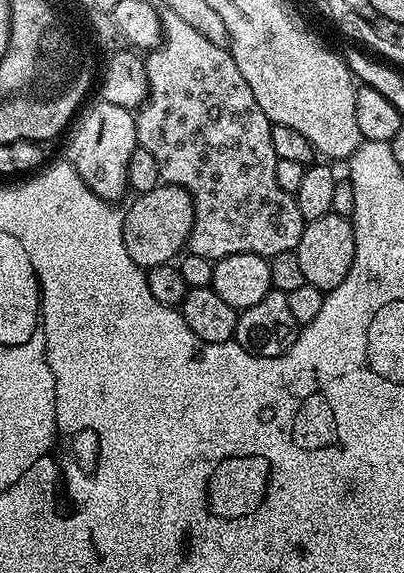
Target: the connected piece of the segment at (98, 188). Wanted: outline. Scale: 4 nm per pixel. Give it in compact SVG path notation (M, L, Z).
M95 100L90 107L83 109L75 117L69 127L66 138L66 158L65 161L84 180L84 184L96 196L100 196L105 202L117 203L117 198L122 198L128 194L128 160L132 160L132 150L139 146L136 138L136 128L133 124L126 126L127 142L125 149L114 150L110 142L102 142L98 146L98 134L106 130L106 126L114 126L118 121L129 123L132 118L131 111L120 108L120 104L108 104L101 100Z

